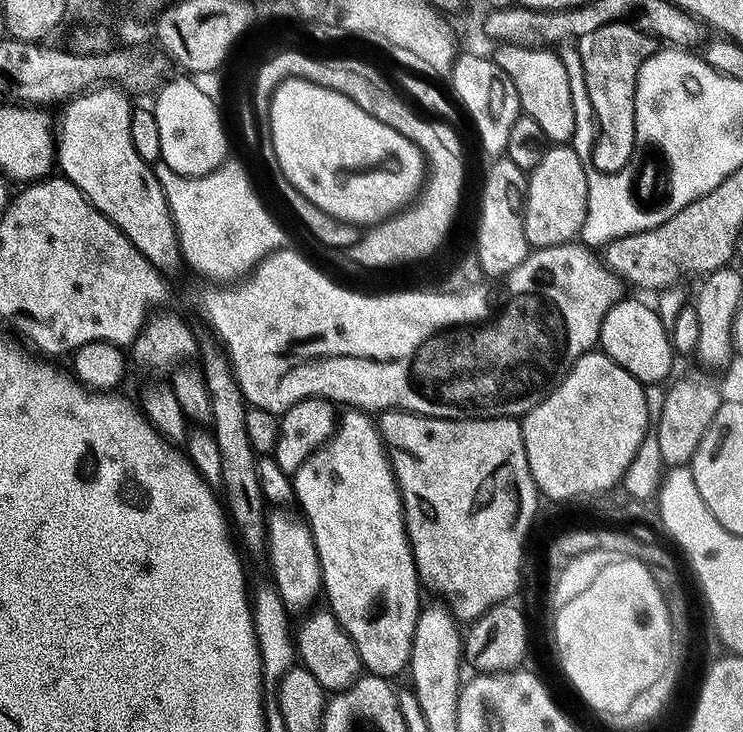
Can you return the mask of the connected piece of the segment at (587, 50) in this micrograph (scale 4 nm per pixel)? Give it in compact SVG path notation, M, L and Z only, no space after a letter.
M614 21L604 24L575 41L574 47L579 55L579 62L582 66L583 74L586 77L587 88L595 101L597 112L600 112L600 125L604 128L604 136L612 140L612 148L596 148L596 164L604 171L613 171L620 165L628 165L628 148L632 147L632 131L635 126L632 125L632 104L636 101L636 78L640 73L642 64L660 50L661 40L657 36L648 34L638 29L634 24L628 21Z

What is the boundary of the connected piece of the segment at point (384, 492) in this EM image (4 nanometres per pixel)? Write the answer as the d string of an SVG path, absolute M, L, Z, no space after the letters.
M348 410L339 417L336 431L333 432L327 442L315 452L308 461L301 466L294 474L294 500L304 513L303 519L314 538L314 546L318 550L320 559L320 569L324 586L323 595L328 595L327 607L336 616L336 621L346 630L346 634L354 642L354 646L360 655L361 665L371 675L382 676L385 678L396 678L400 671L402 673L409 667L411 658L412 639L415 636L416 619L422 609L420 602L420 592L422 585L420 577L416 574L416 563L412 557L412 547L408 544L408 535L404 529L404 509L400 503L400 489L396 486L396 473L392 471L392 464L388 460L388 453L384 451L384 444L380 441L380 429L377 421L369 413L363 410Z

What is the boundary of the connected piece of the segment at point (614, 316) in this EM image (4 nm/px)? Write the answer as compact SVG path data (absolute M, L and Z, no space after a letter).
M625 298L613 304L606 318L602 318L598 348L645 386L659 385L673 375L674 353L670 330L662 326L662 318L658 318L651 303L643 304L640 300Z

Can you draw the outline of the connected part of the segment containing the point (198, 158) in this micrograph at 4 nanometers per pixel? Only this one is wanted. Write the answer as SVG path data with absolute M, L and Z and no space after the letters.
M180 76L168 81L155 93L152 113L158 123L161 161L180 176L210 176L228 158L228 140L217 108L219 105L208 98L205 89L199 83L197 85L193 77Z

